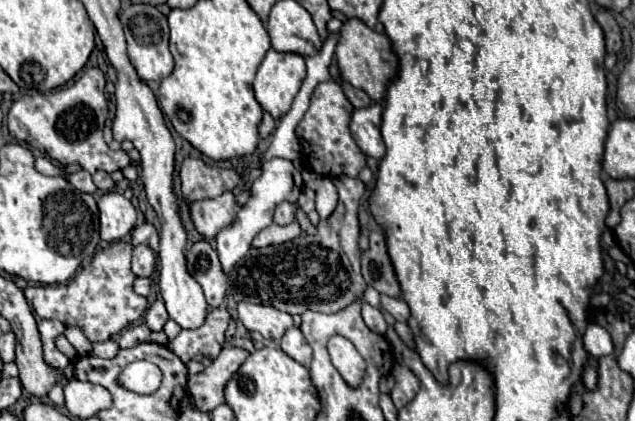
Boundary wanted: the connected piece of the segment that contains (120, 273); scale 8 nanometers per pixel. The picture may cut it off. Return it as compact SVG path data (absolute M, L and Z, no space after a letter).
M111 242L107 248L99 250L91 264L85 266L75 278L57 286L33 286L25 290L33 312L43 320L61 320L65 326L79 326L91 342L105 342L119 334L125 326L139 320L145 312L145 298L135 294L131 272L131 244Z

